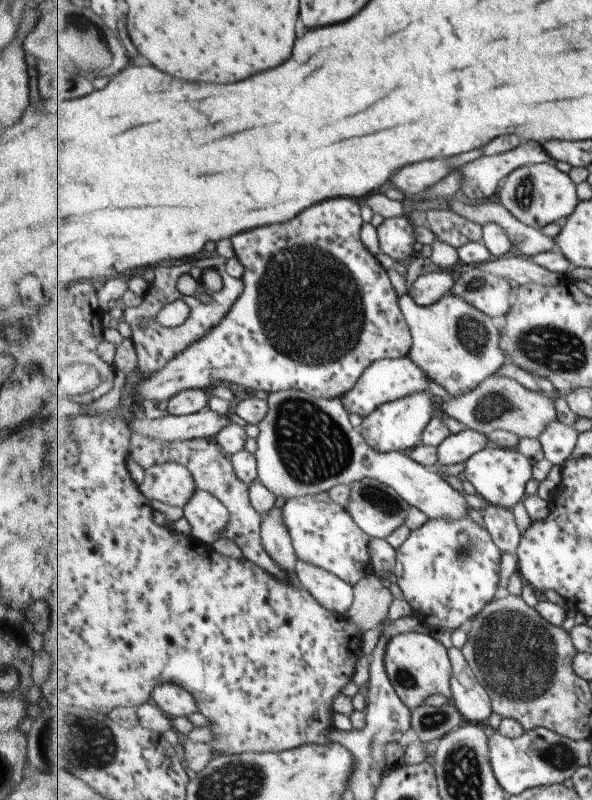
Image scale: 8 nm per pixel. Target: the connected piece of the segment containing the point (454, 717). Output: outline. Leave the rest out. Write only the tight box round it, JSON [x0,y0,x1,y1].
[411,699,466,743]

